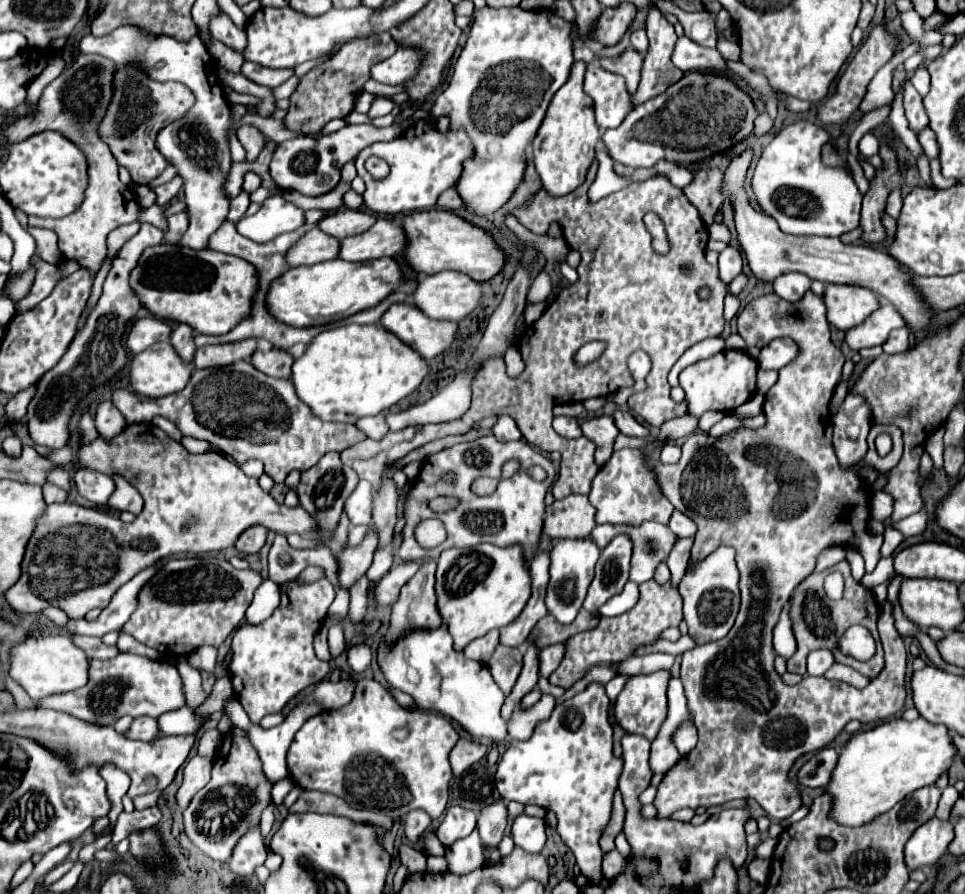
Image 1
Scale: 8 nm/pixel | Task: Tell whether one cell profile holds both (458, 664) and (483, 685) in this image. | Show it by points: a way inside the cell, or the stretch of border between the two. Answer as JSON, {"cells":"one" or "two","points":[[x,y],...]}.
{"cells":"one","points":[[458,665]]}

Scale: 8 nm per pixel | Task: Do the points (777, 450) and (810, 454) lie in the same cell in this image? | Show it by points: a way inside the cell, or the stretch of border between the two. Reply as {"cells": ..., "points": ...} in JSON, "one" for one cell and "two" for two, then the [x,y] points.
{"cells":"one","points":[[794,449]]}

